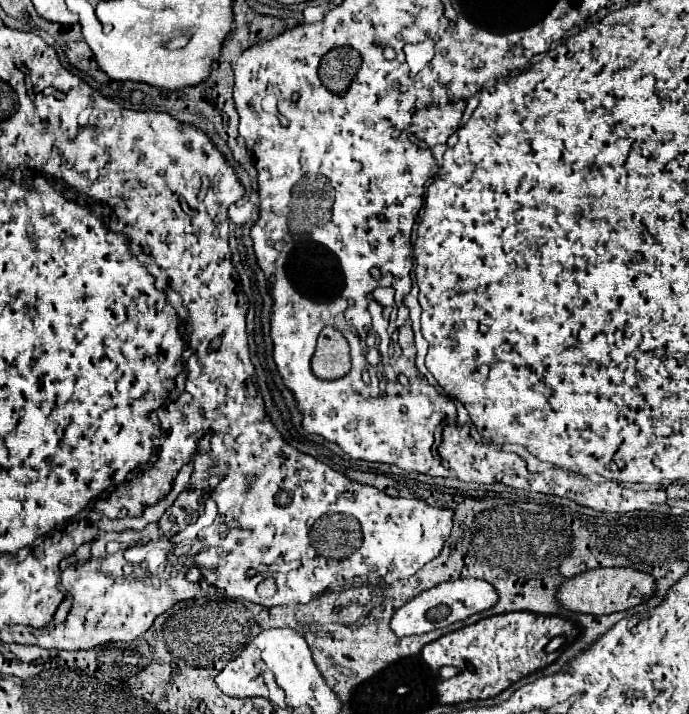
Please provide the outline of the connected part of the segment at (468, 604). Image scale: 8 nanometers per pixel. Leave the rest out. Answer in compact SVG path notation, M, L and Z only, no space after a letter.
M458 579L458 581L446 581L440 583L420 595L416 595L412 601L408 601L404 607L400 607L392 621L390 627L396 631L396 635L406 637L406 635L424 635L432 629L444 629L452 623L464 621L474 613L486 611L498 603L498 591L482 579Z

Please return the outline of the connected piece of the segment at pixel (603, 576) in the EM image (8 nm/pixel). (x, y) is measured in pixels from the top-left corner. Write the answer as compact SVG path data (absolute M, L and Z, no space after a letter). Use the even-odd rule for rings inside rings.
M610 567L610 569L592 569L574 579L564 579L558 603L574 613L592 613L592 615L610 615L616 611L626 611L644 603L656 591L656 581L652 575L632 569L632 567ZM642 593L642 597L638 597Z

